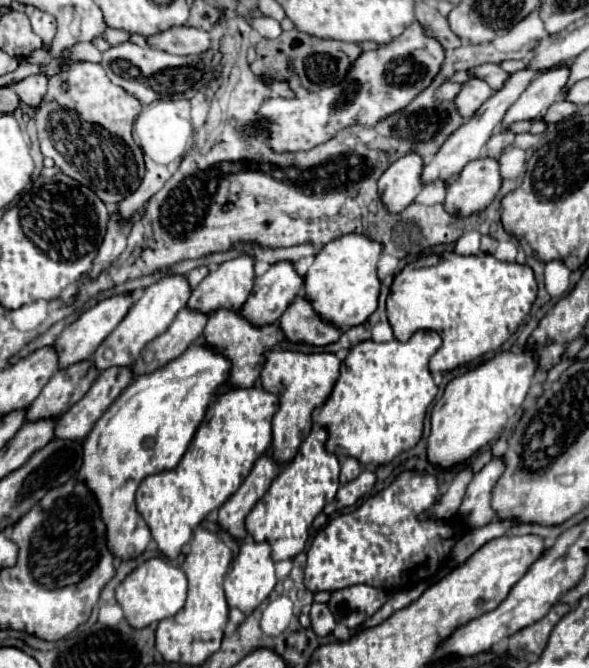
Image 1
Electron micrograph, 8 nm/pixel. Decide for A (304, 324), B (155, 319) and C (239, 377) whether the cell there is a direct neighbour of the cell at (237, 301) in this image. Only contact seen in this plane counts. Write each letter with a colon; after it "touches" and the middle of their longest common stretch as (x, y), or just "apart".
A: apart
B: touches (189, 297)
C: touches (225, 307)

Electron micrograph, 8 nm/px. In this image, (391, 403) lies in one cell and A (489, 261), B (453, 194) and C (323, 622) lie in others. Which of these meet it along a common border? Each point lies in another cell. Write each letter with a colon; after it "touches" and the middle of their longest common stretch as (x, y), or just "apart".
A: touches (434, 352)
B: apart
C: apart

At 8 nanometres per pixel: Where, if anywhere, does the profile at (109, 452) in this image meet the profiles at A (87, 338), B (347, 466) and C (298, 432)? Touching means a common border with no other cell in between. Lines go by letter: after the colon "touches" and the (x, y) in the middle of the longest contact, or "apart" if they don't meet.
A: apart
B: apart
C: apart

